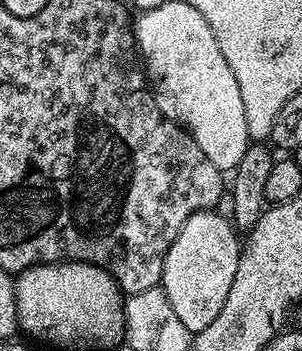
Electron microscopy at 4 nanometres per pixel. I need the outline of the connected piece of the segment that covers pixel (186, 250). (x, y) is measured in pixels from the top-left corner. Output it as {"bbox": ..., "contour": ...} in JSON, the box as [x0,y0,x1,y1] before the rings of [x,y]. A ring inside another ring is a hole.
{"bbox":[160,210,241,333],"contour":[[[215,210],[200,211],[182,225],[182,233],[174,237],[174,245],[166,253],[164,272],[160,282],[170,301],[170,309],[178,321],[186,325],[189,333],[206,329],[214,317],[226,305],[230,285],[234,285],[234,273],[238,273],[241,244],[233,224]]]}

